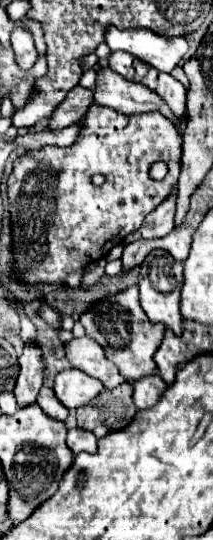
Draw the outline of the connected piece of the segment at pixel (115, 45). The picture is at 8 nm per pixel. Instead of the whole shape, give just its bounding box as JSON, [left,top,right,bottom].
[105,26,187,72]

